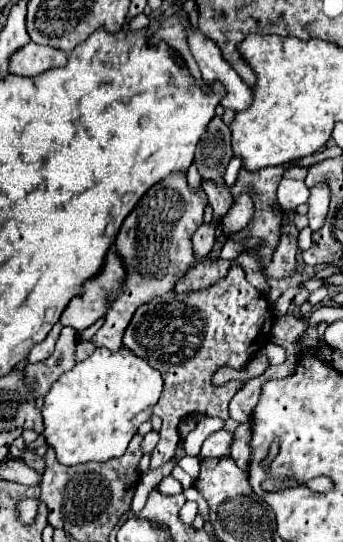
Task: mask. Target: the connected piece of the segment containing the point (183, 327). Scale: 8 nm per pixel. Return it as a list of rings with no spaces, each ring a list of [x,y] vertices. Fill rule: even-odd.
[[[233,266],[223,280],[209,288],[183,294],[171,290],[135,310],[125,330],[123,344],[145,358],[153,368],[161,370],[165,378],[165,390],[153,410],[153,414],[163,420],[163,426],[159,430],[161,440],[151,454],[151,468],[159,468],[173,458],[179,440],[177,426],[193,410],[199,410],[205,416],[229,418],[229,400],[243,382],[231,380],[223,386],[213,386],[211,374],[223,364],[243,368],[247,360],[269,342],[271,326],[273,310],[269,302],[247,282],[245,272],[239,266]]]

